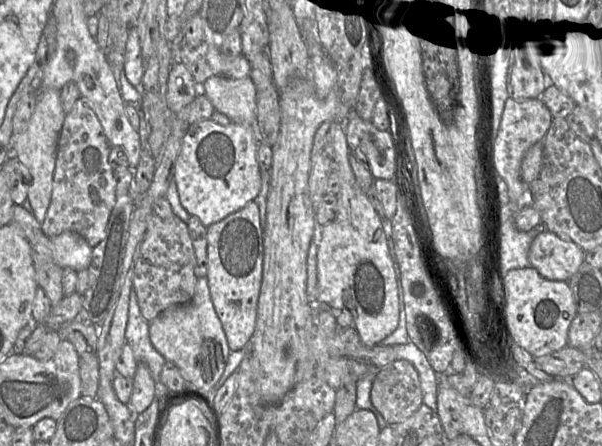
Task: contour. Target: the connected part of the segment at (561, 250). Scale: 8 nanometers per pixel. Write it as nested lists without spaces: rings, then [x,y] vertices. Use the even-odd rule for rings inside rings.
[[[544,229],[533,239],[528,250],[531,267],[544,278],[568,281],[584,262],[585,251],[570,240]]]

